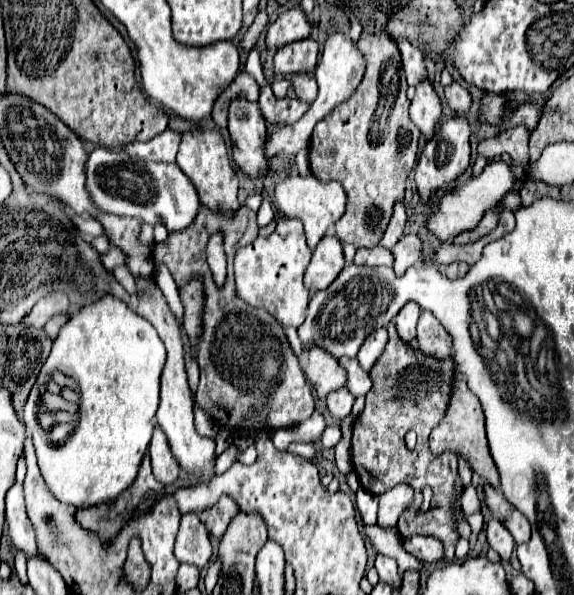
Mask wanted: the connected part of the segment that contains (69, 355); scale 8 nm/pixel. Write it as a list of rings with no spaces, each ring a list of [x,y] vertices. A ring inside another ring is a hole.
[[[102,295],[102,299],[98,299],[90,307],[80,307],[78,311],[70,313],[68,323],[62,325],[58,337],[54,339],[52,351],[46,363],[42,365],[42,371],[24,405],[24,423],[28,429],[32,429],[40,471],[50,491],[56,495],[56,499],[60,499],[62,503],[72,503],[76,507],[106,503],[106,501],[114,501],[116,495],[122,493],[136,479],[138,465],[152,439],[152,429],[154,429],[152,421],[158,409],[160,375],[164,363],[166,363],[166,349],[158,333],[154,331],[154,325],[148,319],[142,319],[132,307],[128,307],[120,299],[114,299],[114,295]],[[52,371],[62,371],[64,375],[74,377],[80,393],[80,409],[78,409],[80,421],[62,445],[48,443],[44,435],[44,427],[37,419],[40,389],[48,381]]]

